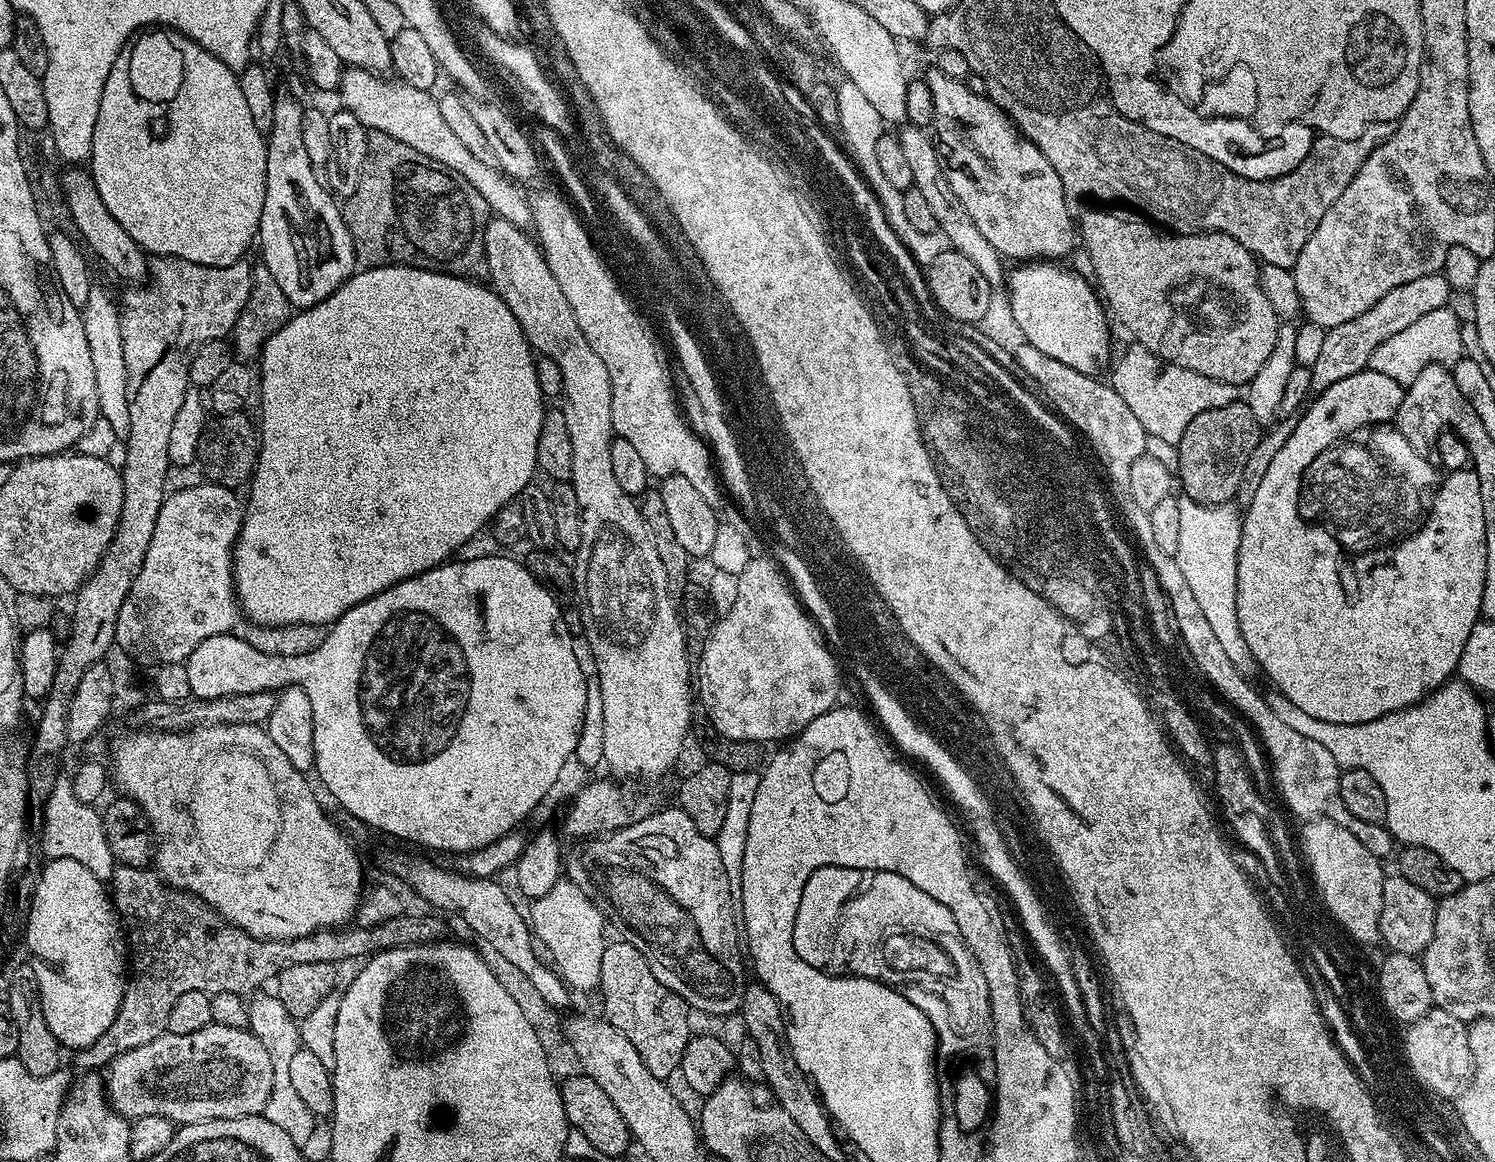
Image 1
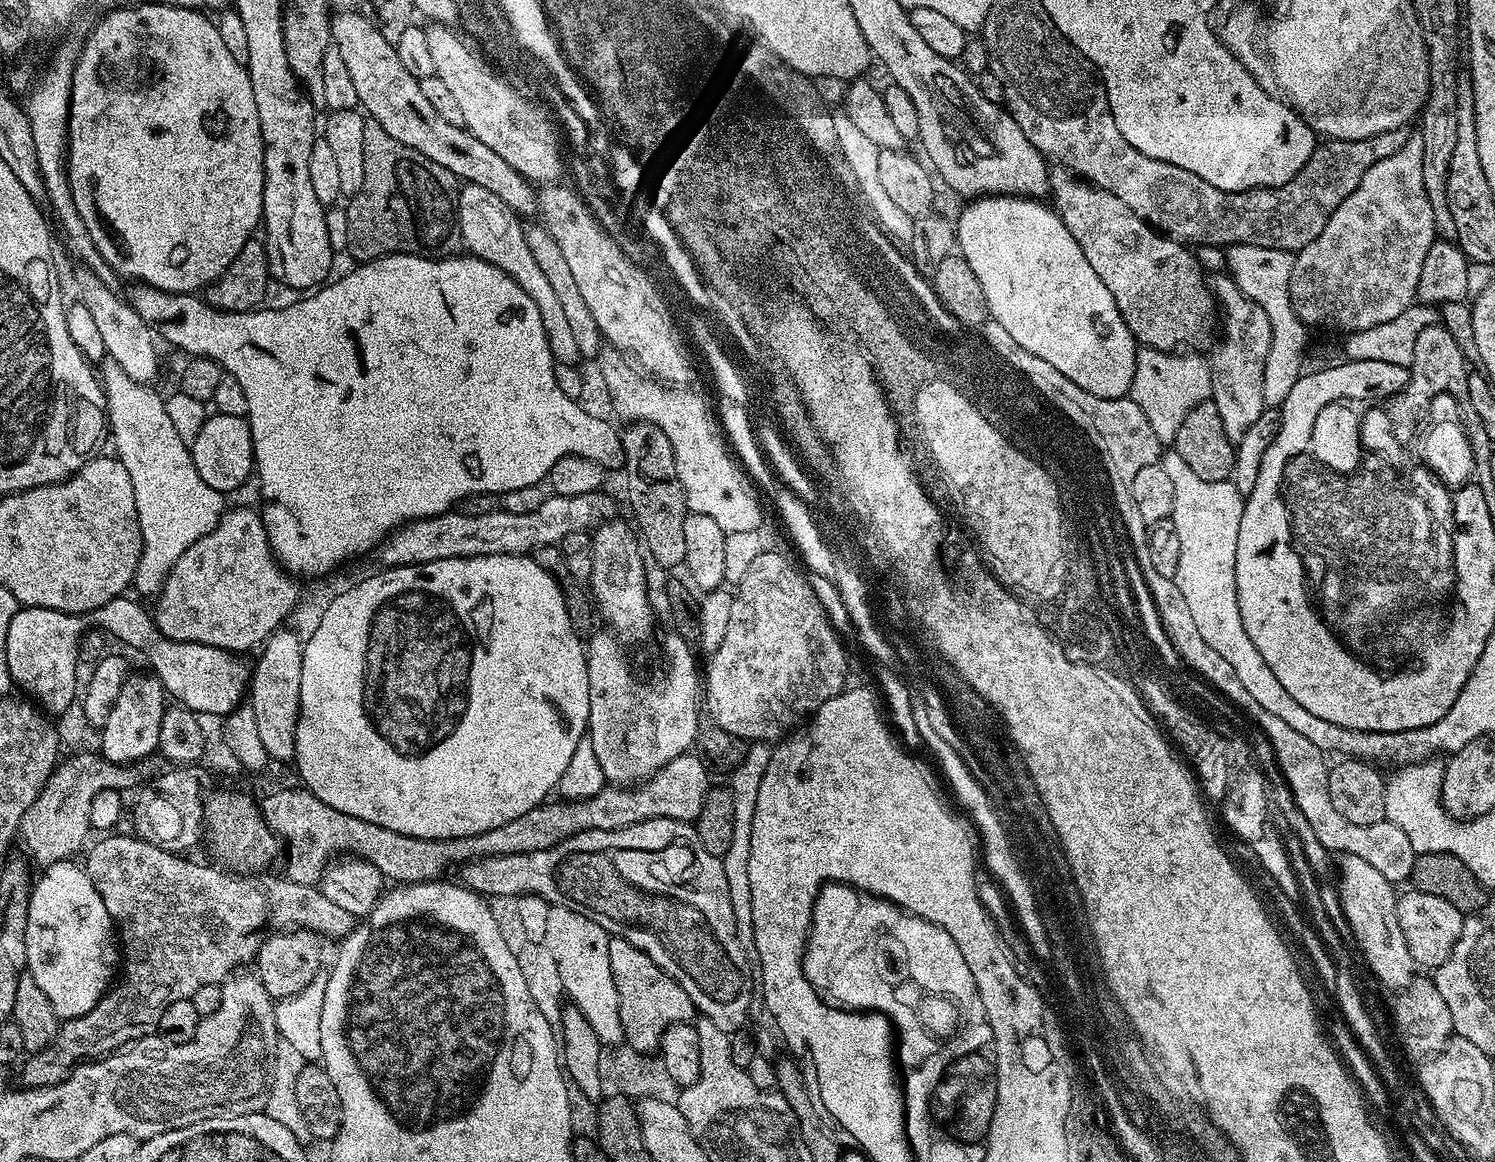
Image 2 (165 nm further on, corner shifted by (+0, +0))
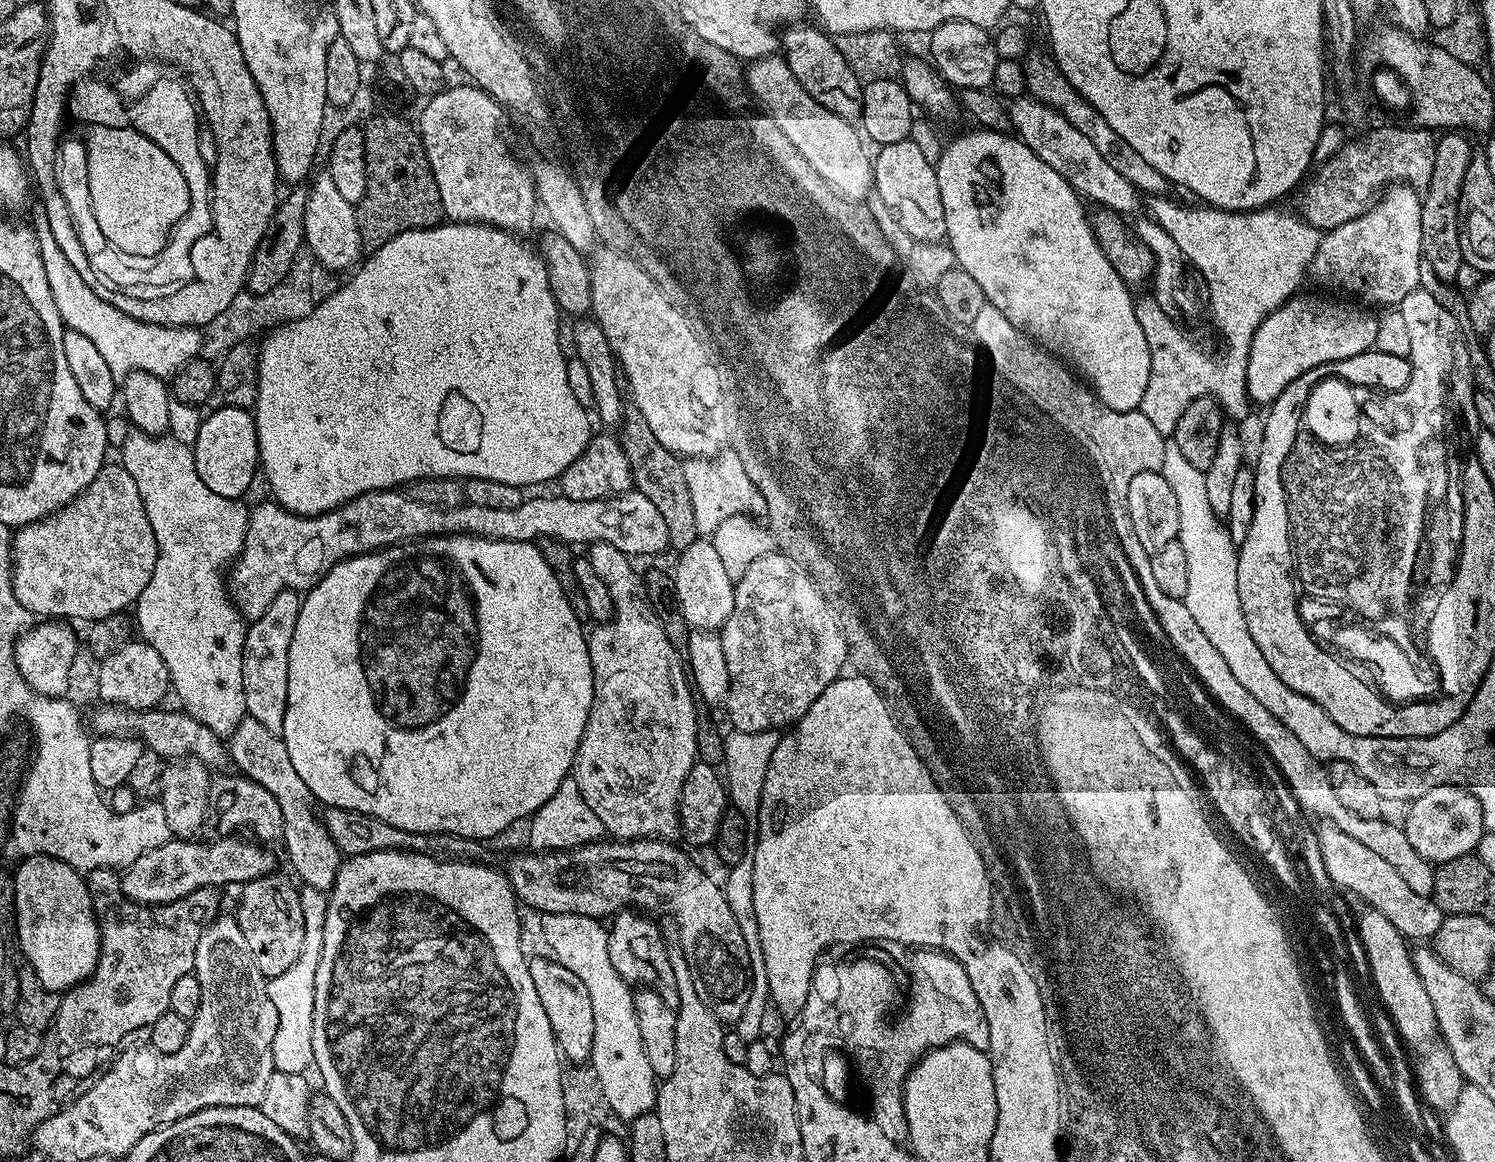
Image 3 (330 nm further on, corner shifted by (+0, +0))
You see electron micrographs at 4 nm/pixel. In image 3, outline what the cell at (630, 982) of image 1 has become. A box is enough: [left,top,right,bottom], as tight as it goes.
[608,910,679,1006]

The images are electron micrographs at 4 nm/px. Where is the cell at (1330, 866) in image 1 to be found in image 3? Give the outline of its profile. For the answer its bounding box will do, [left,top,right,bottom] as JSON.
[1360,907,1438,1049]

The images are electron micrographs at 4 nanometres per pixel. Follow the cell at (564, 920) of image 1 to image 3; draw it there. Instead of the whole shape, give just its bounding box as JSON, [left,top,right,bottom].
[539,912,658,1122]

